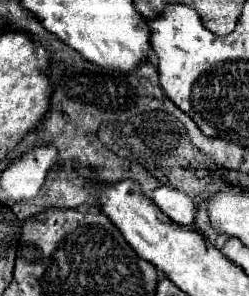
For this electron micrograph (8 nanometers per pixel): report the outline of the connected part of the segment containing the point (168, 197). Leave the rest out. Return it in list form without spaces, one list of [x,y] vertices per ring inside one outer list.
[[[158,187],[154,193],[154,203],[178,225],[194,225],[196,205],[190,195],[180,193],[174,187]]]

